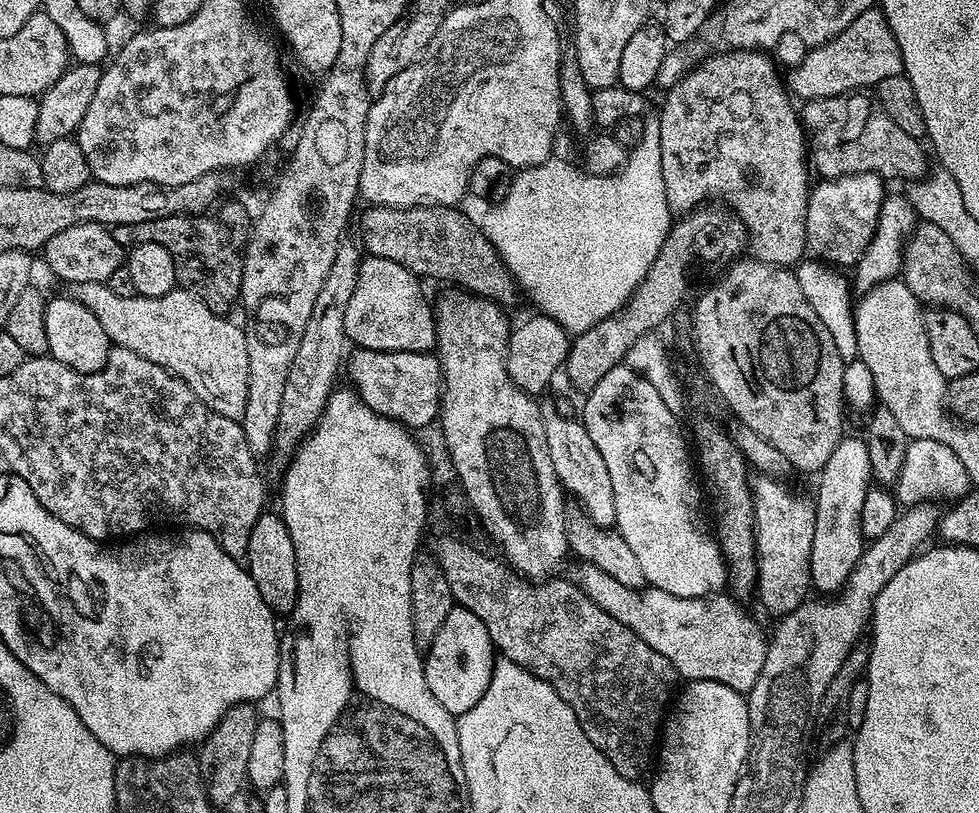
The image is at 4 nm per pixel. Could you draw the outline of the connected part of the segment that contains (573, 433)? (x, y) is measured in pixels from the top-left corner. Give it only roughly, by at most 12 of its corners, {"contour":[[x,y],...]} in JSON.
{"contour":[[540,404],[560,487],[612,528],[614,485],[579,419]]}

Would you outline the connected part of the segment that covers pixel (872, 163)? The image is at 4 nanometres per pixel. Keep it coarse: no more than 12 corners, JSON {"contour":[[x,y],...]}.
{"contour":[[864,90],[807,101],[823,179],[921,179],[929,153]]}

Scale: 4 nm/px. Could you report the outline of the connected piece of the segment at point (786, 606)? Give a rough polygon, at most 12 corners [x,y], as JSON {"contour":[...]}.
{"contour":[[751,481],[756,587],[776,618],[805,603],[811,499]]}

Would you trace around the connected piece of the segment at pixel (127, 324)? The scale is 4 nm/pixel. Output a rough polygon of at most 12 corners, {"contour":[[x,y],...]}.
{"contour":[[71,285],[115,347],[244,417],[244,329],[179,286]]}

